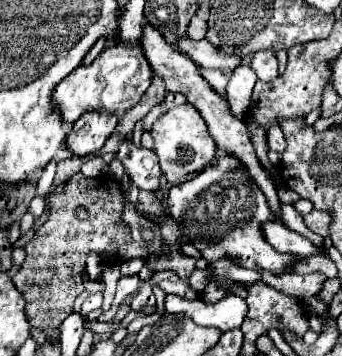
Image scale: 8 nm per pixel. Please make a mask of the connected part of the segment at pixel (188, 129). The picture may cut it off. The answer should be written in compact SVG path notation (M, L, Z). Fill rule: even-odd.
M191 103L179 105L179 107L169 109L167 113L163 113L153 123L151 135L153 135L155 153L159 157L161 171L167 177L167 181L183 181L187 175L203 171L205 167L211 165L211 161L217 155L217 145L211 139L203 117L199 115L199 111Z

